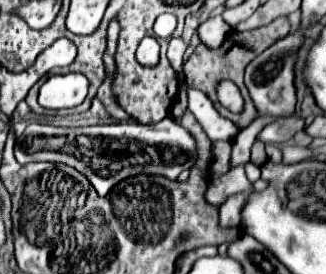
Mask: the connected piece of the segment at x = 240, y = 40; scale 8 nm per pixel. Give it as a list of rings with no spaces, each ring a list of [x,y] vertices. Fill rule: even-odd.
[[[277,18],[277,20],[271,22],[269,26],[263,26],[263,28],[251,30],[251,32],[231,32],[217,50],[207,48],[207,46],[201,44],[201,46],[189,56],[187,64],[183,64],[185,78],[187,78],[189,86],[193,86],[193,88],[197,88],[197,90],[203,90],[203,92],[209,96],[209,100],[213,102],[215,110],[217,110],[221,116],[225,116],[225,118],[229,118],[233,124],[245,128],[245,126],[249,126],[249,124],[255,120],[255,110],[253,110],[255,106],[253,106],[253,102],[251,102],[251,98],[249,98],[249,94],[247,94],[245,84],[241,82],[243,78],[239,76],[239,62],[251,62],[251,60],[253,60],[255,56],[259,56],[265,48],[269,48],[275,40],[279,40],[279,38],[283,38],[283,36],[287,36],[287,34],[289,34],[289,20],[287,20],[287,18]],[[223,80],[231,80],[231,82],[237,84],[237,88],[241,90],[243,102],[245,102],[245,112],[233,114],[233,112],[229,112],[227,108],[223,108],[223,106],[219,104],[219,98],[217,98],[217,90],[215,90],[215,88],[217,88],[217,84],[223,82]]]

